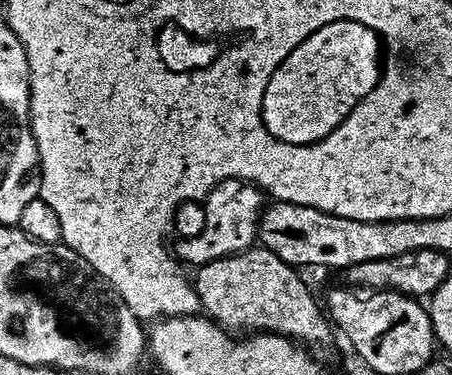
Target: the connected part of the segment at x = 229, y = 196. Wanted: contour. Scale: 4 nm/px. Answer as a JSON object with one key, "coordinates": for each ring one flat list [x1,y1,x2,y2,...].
{"coordinates":[[228,178,220,182,204,199,207,224,199,236,182,238,175,246,175,254,186,267,196,268,211,260,226,258,250,249,258,241,261,212,267,205,266,195,261,187,242,178]]}

